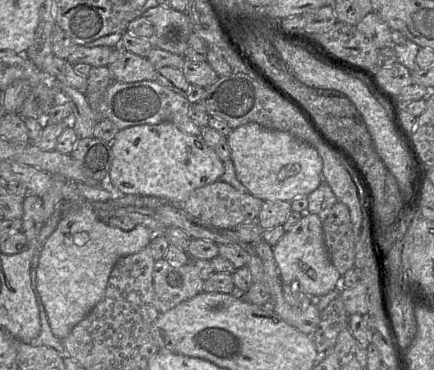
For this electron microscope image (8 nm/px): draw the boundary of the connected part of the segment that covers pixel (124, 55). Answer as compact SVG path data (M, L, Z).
M116 48L110 57L108 68L114 81L133 83L140 81L157 82L157 70L146 57Z

